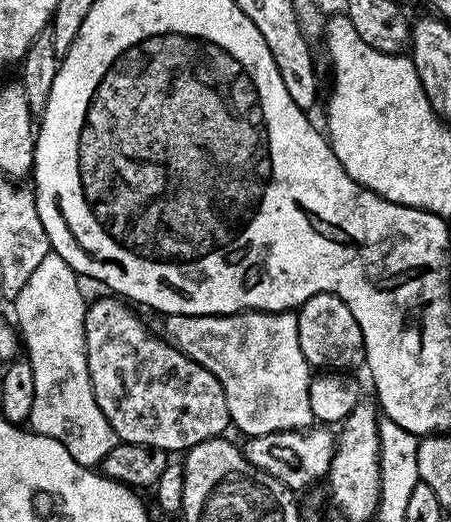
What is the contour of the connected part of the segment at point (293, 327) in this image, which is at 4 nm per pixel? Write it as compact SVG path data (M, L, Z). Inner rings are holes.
M249 310L243 314L169 314L163 319L163 337L167 338L177 350L183 352L190 360L202 364L222 384L226 392L226 408L232 417L231 425L236 427L245 436L253 434L269 434L270 432L282 432L283 430L306 430L313 425L312 409L310 408L310 384L314 374L299 348L299 320L297 315L290 310L283 310L277 314L265 314L263 310Z

